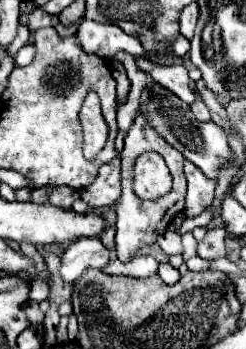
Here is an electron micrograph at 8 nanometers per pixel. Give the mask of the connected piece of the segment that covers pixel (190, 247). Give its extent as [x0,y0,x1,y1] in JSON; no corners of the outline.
[183,233,197,261]

